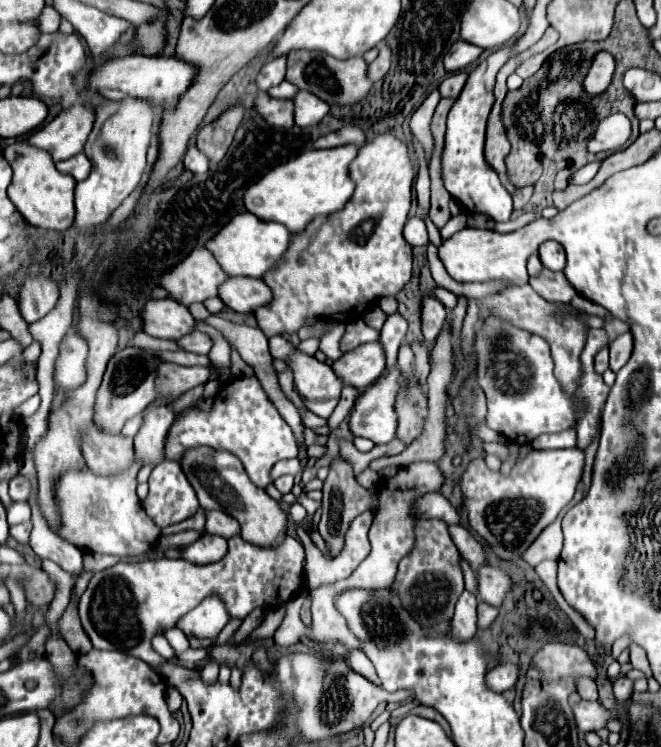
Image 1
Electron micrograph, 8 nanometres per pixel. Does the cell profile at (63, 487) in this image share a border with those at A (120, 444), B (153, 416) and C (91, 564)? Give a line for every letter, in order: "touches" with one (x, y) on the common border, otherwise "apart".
A: touches (108, 473)
B: touches (140, 459)
C: touches (104, 553)

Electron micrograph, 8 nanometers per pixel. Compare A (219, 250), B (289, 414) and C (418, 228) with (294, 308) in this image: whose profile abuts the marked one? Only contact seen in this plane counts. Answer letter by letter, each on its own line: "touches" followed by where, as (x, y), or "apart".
A: touches (282, 258)
B: touches (263, 332)
C: touches (403, 235)

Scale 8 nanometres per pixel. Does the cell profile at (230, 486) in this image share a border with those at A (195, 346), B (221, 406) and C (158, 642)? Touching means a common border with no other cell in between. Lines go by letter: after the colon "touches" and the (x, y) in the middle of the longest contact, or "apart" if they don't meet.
A: apart
B: touches (229, 452)
C: apart

